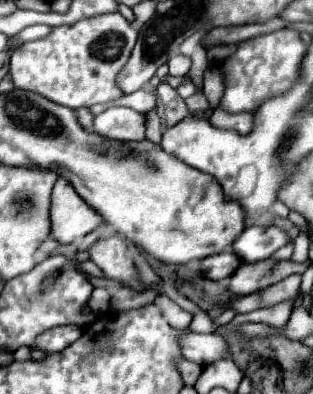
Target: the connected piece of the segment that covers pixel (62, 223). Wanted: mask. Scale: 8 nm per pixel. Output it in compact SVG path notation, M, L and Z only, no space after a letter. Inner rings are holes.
M60 178L52 192L52 238L60 244L70 244L100 224L102 216L76 194L68 180Z

